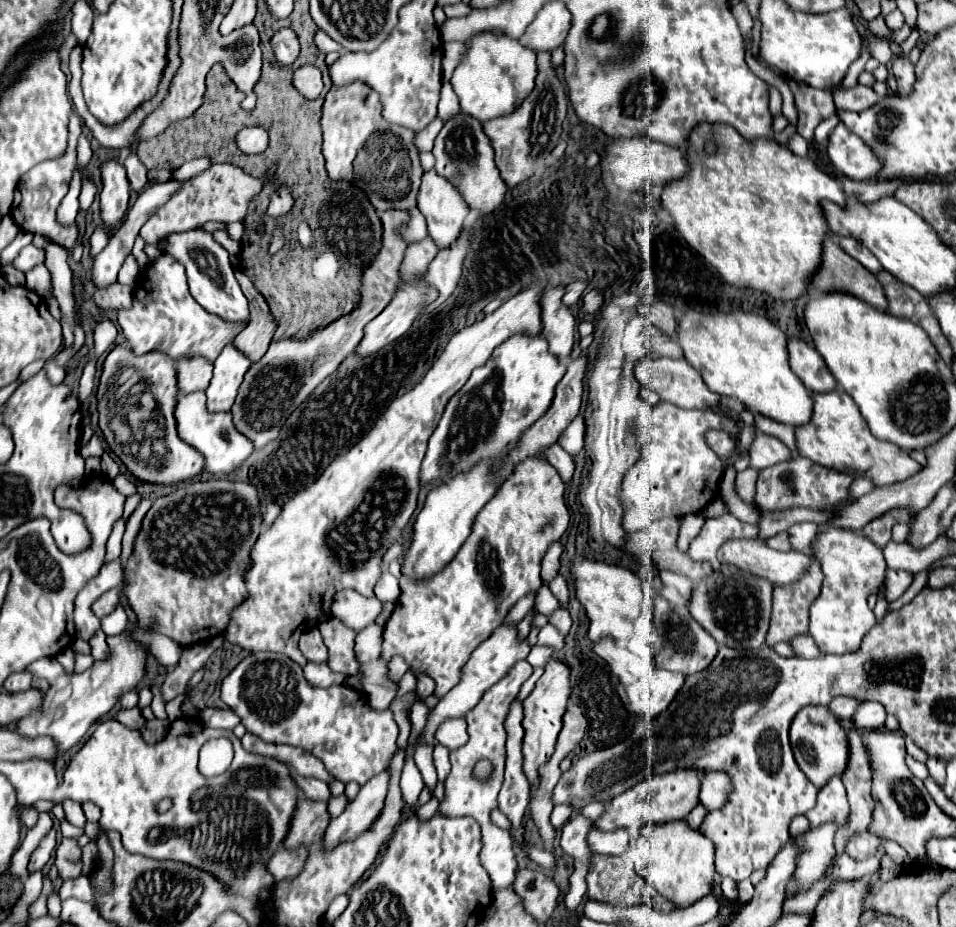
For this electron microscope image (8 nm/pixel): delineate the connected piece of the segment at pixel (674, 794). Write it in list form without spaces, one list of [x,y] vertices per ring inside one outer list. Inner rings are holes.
[[[672,771],[662,775],[650,775],[632,789],[616,795],[606,811],[594,823],[600,831],[614,831],[614,829],[642,829],[646,825],[668,823],[668,821],[682,821],[696,805],[698,805],[698,791],[700,791],[700,773],[698,771]]]

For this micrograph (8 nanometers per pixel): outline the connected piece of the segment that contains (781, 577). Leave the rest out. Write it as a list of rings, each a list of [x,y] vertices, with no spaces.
[[[728,539],[726,543],[722,543],[722,547],[718,549],[718,561],[720,563],[732,563],[736,565],[738,569],[742,571],[748,571],[748,573],[754,573],[758,577],[764,577],[768,579],[770,583],[778,585],[778,587],[784,587],[788,583],[794,583],[802,577],[802,573],[808,569],[810,557],[804,555],[804,553],[798,553],[798,551],[788,551],[788,553],[782,553],[782,551],[776,551],[776,549],[770,549],[764,541],[756,541],[756,539]]]

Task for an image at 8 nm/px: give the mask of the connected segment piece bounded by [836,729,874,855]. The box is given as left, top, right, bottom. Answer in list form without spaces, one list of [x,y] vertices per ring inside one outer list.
[[[856,729],[848,731],[848,741],[850,741],[850,761],[848,761],[848,769],[842,775],[842,781],[848,791],[850,821],[846,827],[836,831],[838,855],[844,853],[844,841],[852,831],[864,831],[872,823],[872,807],[874,807],[870,793],[872,763],[868,759],[866,743]]]

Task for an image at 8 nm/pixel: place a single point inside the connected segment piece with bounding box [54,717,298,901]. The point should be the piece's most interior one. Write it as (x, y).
(231, 829)

